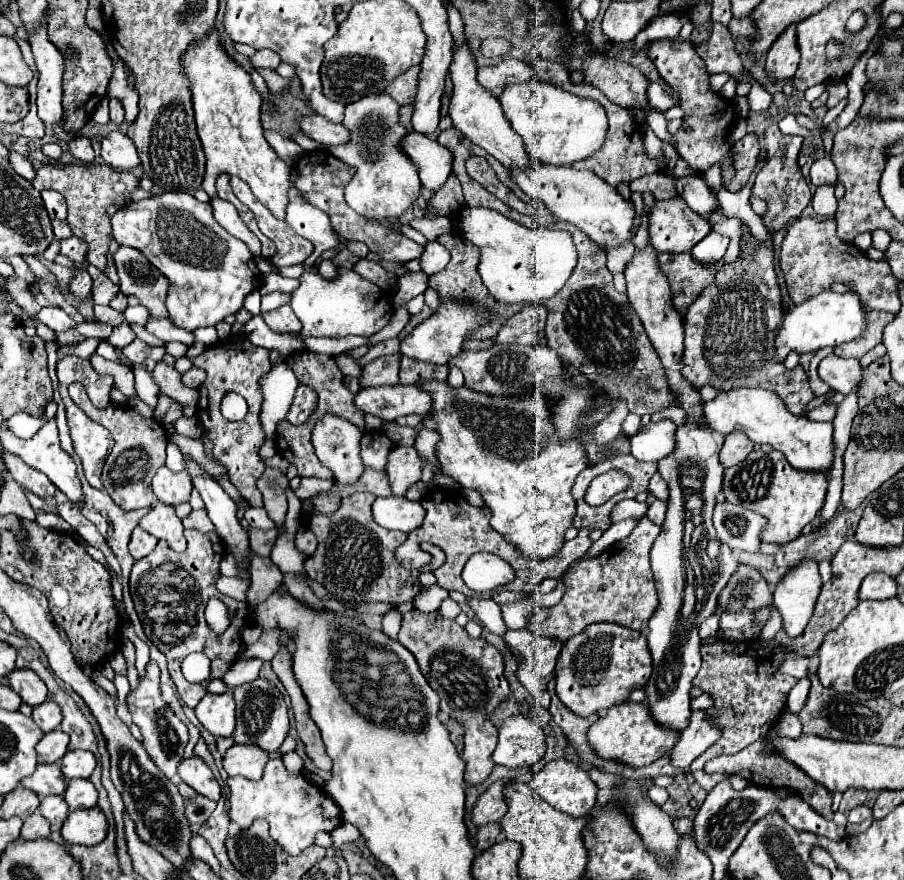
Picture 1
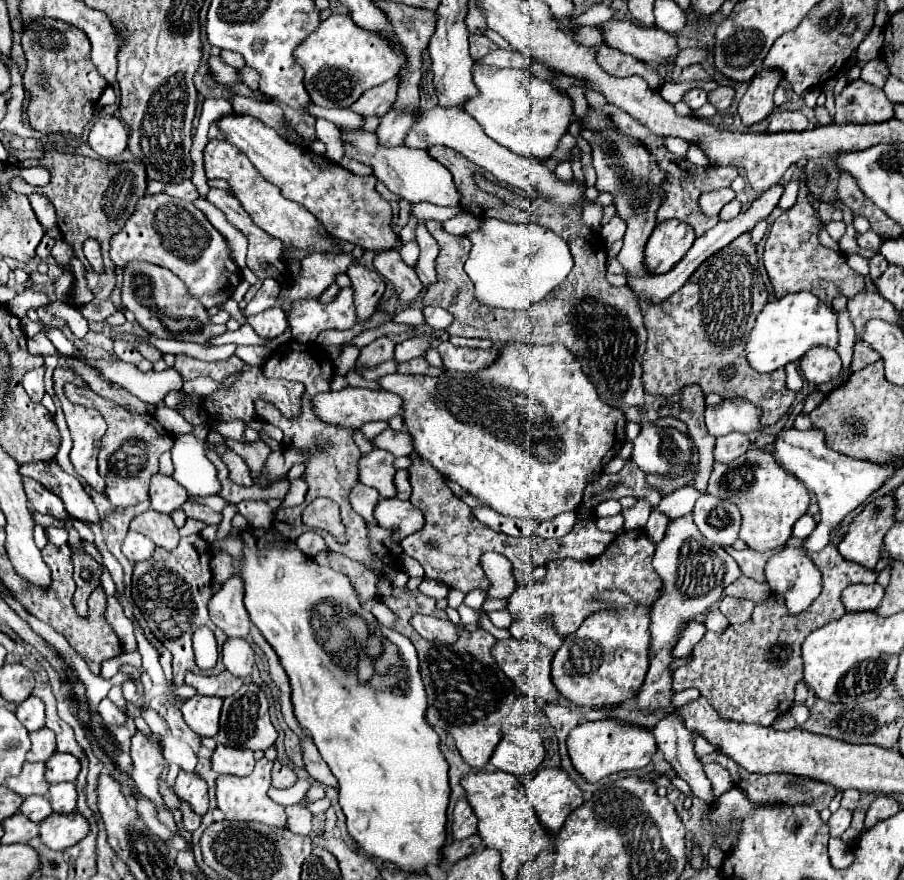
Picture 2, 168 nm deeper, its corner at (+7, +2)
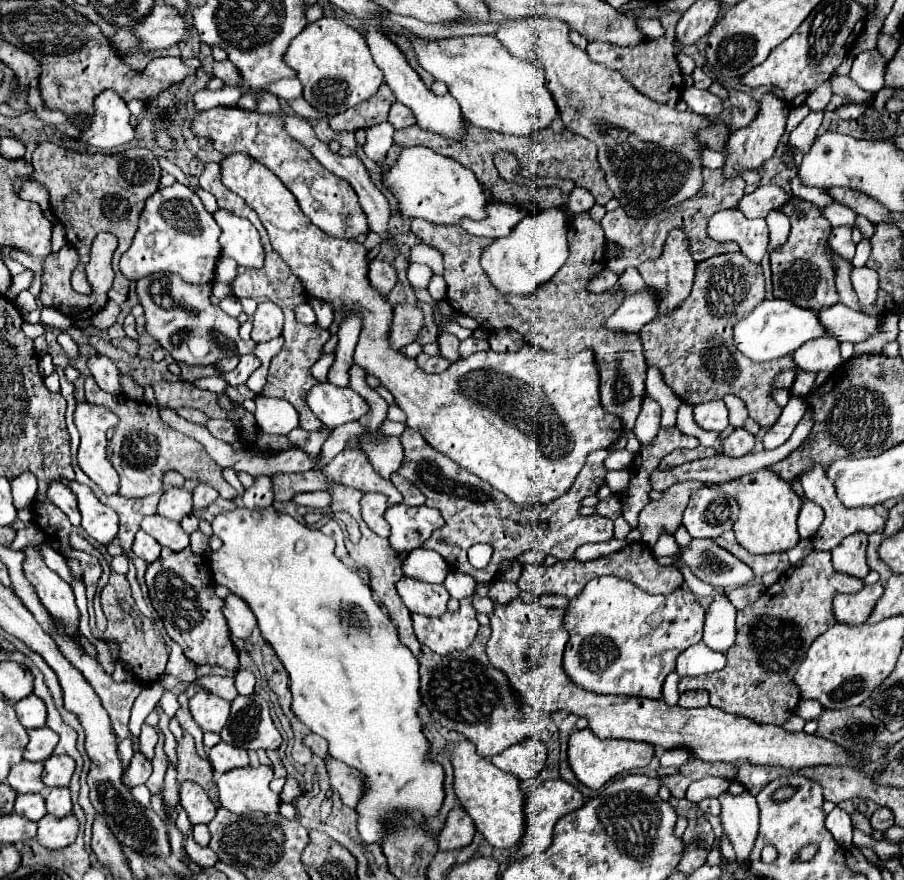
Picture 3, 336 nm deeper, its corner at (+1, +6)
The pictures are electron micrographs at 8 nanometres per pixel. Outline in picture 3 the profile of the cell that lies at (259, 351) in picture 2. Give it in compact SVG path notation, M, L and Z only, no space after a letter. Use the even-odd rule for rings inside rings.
M157 272L157 274L149 274L141 280L137 280L135 286L135 294L139 298L139 304L143 306L145 312L145 330L177 360L177 362L185 362L185 364L195 364L195 366L207 366L213 364L221 358L233 356L233 354L253 354L255 350L255 342L243 342L239 338L239 322L231 316L227 316L219 306L213 306L209 302L209 294L211 294L211 286L209 284L187 284L183 282L177 274L169 274L169 272Z

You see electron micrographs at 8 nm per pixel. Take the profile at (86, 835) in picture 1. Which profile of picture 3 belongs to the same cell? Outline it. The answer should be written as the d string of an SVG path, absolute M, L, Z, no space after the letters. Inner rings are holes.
M47 814L37 824L37 840L49 850L59 850L73 844L79 834L79 820L73 814L65 818L53 818L53 814Z

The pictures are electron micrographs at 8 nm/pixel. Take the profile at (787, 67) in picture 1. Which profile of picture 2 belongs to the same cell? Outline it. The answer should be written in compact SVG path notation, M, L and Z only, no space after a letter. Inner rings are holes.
M761 70L749 84L749 90L741 98L737 112L743 120L743 126L753 126L773 112L773 92L779 86L779 74L771 74L771 70Z

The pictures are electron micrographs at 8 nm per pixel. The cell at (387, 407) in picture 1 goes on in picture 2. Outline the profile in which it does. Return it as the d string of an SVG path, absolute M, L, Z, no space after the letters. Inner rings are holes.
M347 386L339 392L329 390L313 398L313 412L317 414L317 418L325 424L341 426L341 428L361 428L363 424L373 420L389 420L395 414L401 414L401 408L403 408L403 400L397 394L391 394L385 390L373 392L365 388L353 388L353 386Z

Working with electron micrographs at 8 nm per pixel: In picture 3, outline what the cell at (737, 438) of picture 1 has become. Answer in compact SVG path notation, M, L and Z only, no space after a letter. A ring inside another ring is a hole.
M737 428L733 430L725 440L723 440L723 450L727 456L731 458L739 458L745 456L753 450L755 446L755 436L749 434L745 428Z

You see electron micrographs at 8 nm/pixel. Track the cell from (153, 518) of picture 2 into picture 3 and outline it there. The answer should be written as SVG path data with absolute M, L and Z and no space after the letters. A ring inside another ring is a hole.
M159 514L145 516L141 522L141 530L145 530L149 536L153 536L161 546L171 548L175 552L189 546L189 534L185 534L181 524L173 522L169 518L163 518Z

